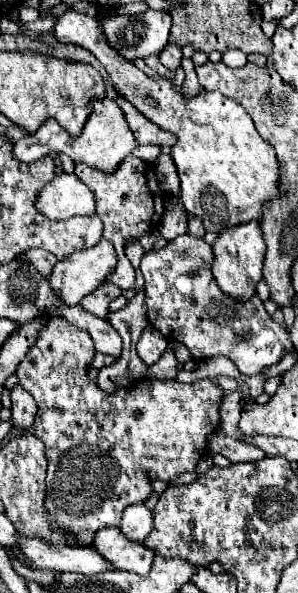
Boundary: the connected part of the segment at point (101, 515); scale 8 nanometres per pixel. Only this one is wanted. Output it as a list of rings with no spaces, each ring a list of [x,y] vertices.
[[[51,318],[27,358],[17,366],[19,384],[35,398],[37,416],[29,434],[37,436],[47,450],[47,500],[51,526],[65,528],[79,536],[79,544],[87,546],[105,526],[119,526],[123,510],[131,504],[145,502],[153,492],[151,482],[169,482],[185,472],[193,472],[203,456],[209,454],[207,442],[219,424],[221,390],[213,388],[213,380],[183,384],[179,380],[139,378],[127,388],[105,392],[97,380],[89,378],[91,358],[95,356],[93,340],[87,332],[71,326],[63,318]]]

